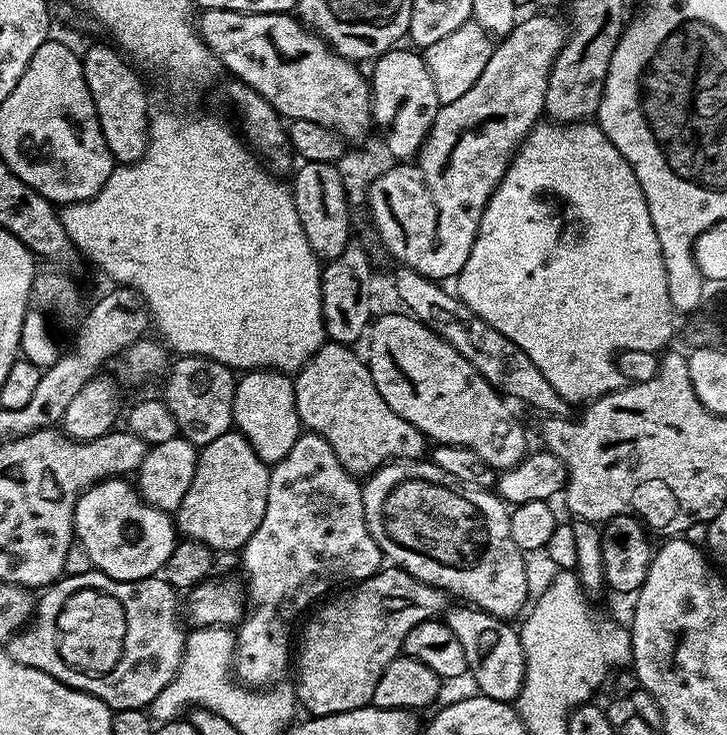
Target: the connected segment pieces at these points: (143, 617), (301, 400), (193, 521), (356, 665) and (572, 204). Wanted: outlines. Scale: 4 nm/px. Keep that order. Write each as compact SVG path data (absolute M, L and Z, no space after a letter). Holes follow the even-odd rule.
M95 570L87 571L76 572L73 576L65 575L55 584L43 589L35 601L31 620L8 639L6 650L10 658L14 658L14 662L22 662L22 666L42 670L64 684L64 666L58 662L54 640L48 640L52 638L54 630L54 626L50 624L58 610L58 596L62 600L62 596L68 596L72 590L82 586L106 588L106 592L114 592L124 602L128 614L136 614L136 622L126 634L126 652L122 658L120 674L112 674L110 678L102 678L100 682L86 682L86 686L90 686L91 696L117 712L135 708L147 709L154 698L158 698L158 694L166 690L182 662L186 628L180 625L180 616L176 613L177 589L170 587L159 575L148 576L144 580L115 580Z
M326 342L295 373L296 409L301 425L328 443L338 462L342 462L344 469L353 478L367 477L373 469L385 462L421 459L425 455L426 437L410 422L406 422L406 418L394 414L394 410L386 406L386 398L378 394L378 386L374 386L374 378L367 363L361 357L359 360L352 351L349 345Z
M233 430L222 434L222 438L214 438L214 442L199 449L194 482L190 482L186 498L182 498L174 513L179 535L202 542L216 554L239 553L254 530L258 530L262 514L266 514L266 494L270 490L271 477L269 465L254 454L242 433Z
M399 566L381 567L374 575L367 576L365 580L344 591L336 594L341 596L333 595L324 602L329 604L321 603L307 617L308 625L305 626L304 633L301 636L299 633L298 636L298 651L294 656L294 691L299 707L303 711L305 708L309 717L342 714L346 710L358 710L371 704L378 678L382 678L382 670L390 666L393 658L401 655L406 634L410 634L410 630L414 630L414 626L424 620L437 619L450 604L449 597L442 589L414 578Z
M540 122L536 127L530 129L527 138L517 148L516 155L508 164L506 174L492 192L492 196L483 210L474 246L471 247L466 264L455 277L455 284L455 295L463 301L465 306L476 316L482 317L500 334L506 335L510 342L514 342L514 346L521 348L526 354L526 358L530 358L530 362L534 362L534 366L538 366L538 370L550 381L550 386L554 386L556 393L569 402L575 402L575 400L591 402L604 396L607 392L614 392L617 388L624 387L626 381L616 365L616 354L626 350L646 350L659 353L665 347L663 344L668 340L668 331L672 328L672 316L674 317L674 309L672 303L669 302L669 286L665 272L665 260L662 258L661 242L658 240L657 231L654 230L653 219L650 218L650 210L646 205L641 183L638 182L632 165L626 162L626 158L622 158L622 154L612 145L610 138L606 138L606 134L596 122L579 124ZM542 194L553 195L552 212L556 216L550 216L547 206L542 202ZM564 202L568 204L573 216L582 224L578 228L579 236L574 232L564 230L562 220L558 217L564 212Z

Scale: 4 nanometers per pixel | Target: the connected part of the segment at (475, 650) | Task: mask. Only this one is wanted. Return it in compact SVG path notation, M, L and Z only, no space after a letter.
M475 606L449 607L446 623L454 630L458 642L462 642L462 651L466 654L467 675L476 683L475 691L486 698L494 698L503 704L512 704L522 690L526 672L526 658L522 650L520 633L511 628L507 619L483 612Z

